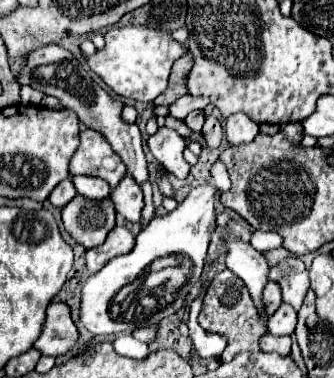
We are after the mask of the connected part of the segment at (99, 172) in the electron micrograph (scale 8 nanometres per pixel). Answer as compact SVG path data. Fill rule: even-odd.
M84 129L80 133L80 145L70 159L68 171L76 175L94 175L108 181L114 189L126 175L126 165L114 153L104 135L96 129Z

